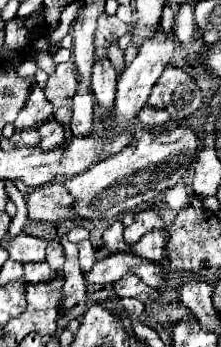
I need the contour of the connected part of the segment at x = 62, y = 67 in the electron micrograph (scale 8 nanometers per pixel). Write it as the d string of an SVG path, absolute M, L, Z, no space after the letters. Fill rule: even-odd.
M69 60L65 64L57 64L55 72L49 74L43 92L53 106L53 118L65 126L65 140L71 138L69 122L71 122L71 96L77 88L77 72L75 64Z

